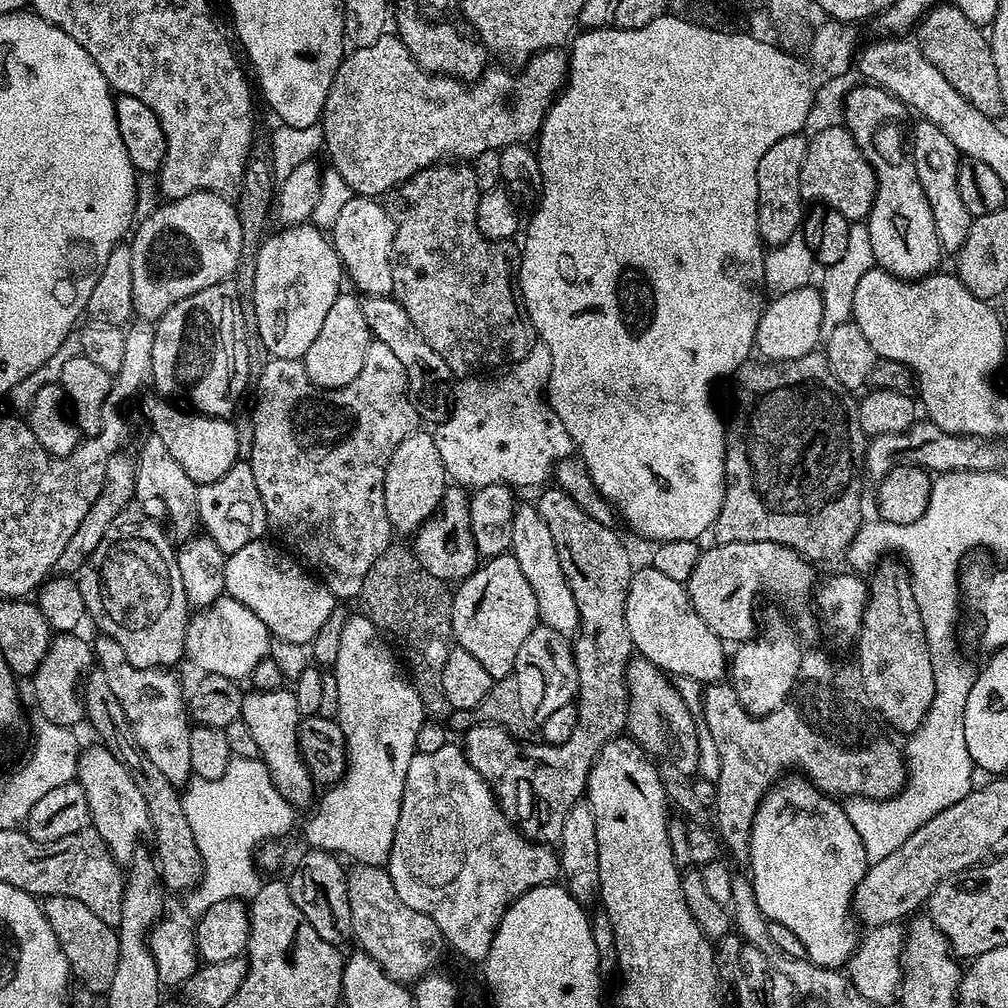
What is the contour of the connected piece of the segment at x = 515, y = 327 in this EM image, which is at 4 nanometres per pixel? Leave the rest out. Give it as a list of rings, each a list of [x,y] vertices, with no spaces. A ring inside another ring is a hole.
[[[441,162],[424,168],[421,172],[415,172],[403,184],[392,190],[389,195],[390,202],[387,203],[388,216],[395,226],[395,242],[392,248],[391,277],[394,281],[392,287],[393,297],[409,314],[414,326],[425,336],[426,342],[430,344],[442,356],[442,360],[449,367],[451,375],[456,378],[471,377],[473,374],[484,374],[487,368],[503,369],[526,358],[531,347],[538,341],[536,327],[524,309],[520,295],[520,282],[518,279],[518,248],[515,243],[507,240],[488,240],[478,230],[476,215],[478,214],[478,202],[480,201],[480,187],[474,182],[474,174],[471,167],[460,162]]]

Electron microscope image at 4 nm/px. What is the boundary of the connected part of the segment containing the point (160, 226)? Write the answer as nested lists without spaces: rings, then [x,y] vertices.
[[[195,192],[194,194],[186,194],[177,200],[170,200],[161,203],[161,208],[156,208],[144,221],[135,225],[134,231],[130,236],[130,263],[132,263],[132,276],[134,277],[134,304],[132,306],[133,313],[141,321],[155,322],[166,314],[166,310],[170,310],[170,306],[174,306],[178,302],[182,302],[182,298],[190,298],[190,294],[198,294],[198,290],[206,290],[206,286],[214,286],[215,284],[223,284],[233,275],[239,264],[239,256],[242,254],[242,224],[239,222],[239,214],[237,205],[233,203],[227,195],[218,192]]]

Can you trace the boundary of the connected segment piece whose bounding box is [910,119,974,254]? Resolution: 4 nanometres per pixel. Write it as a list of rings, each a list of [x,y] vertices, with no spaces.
[[[921,119],[916,129],[910,132],[910,155],[918,182],[922,182],[922,190],[926,190],[926,202],[930,202],[930,210],[934,214],[934,230],[938,230],[938,242],[945,253],[955,254],[966,242],[966,234],[970,234],[973,217],[966,206],[962,206],[962,194],[958,194],[958,166],[962,159],[960,151],[938,130],[938,126],[929,120]]]

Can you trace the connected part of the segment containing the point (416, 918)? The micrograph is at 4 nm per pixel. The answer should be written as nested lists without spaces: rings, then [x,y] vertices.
[[[356,864],[348,872],[348,897],[352,935],[359,951],[366,953],[390,978],[411,986],[433,967],[436,956],[432,948],[444,948],[446,941],[434,918],[406,906],[394,890],[387,867]]]

